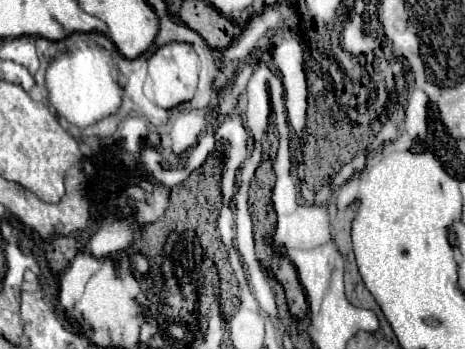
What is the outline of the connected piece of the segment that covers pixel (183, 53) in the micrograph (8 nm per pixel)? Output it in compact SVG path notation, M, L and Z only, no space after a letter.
M171 42L161 46L157 54L149 58L149 76L153 82L153 94L155 104L161 108L173 108L183 102L189 102L195 96L197 90L197 76L199 76L199 58L193 46L187 46L185 42Z

